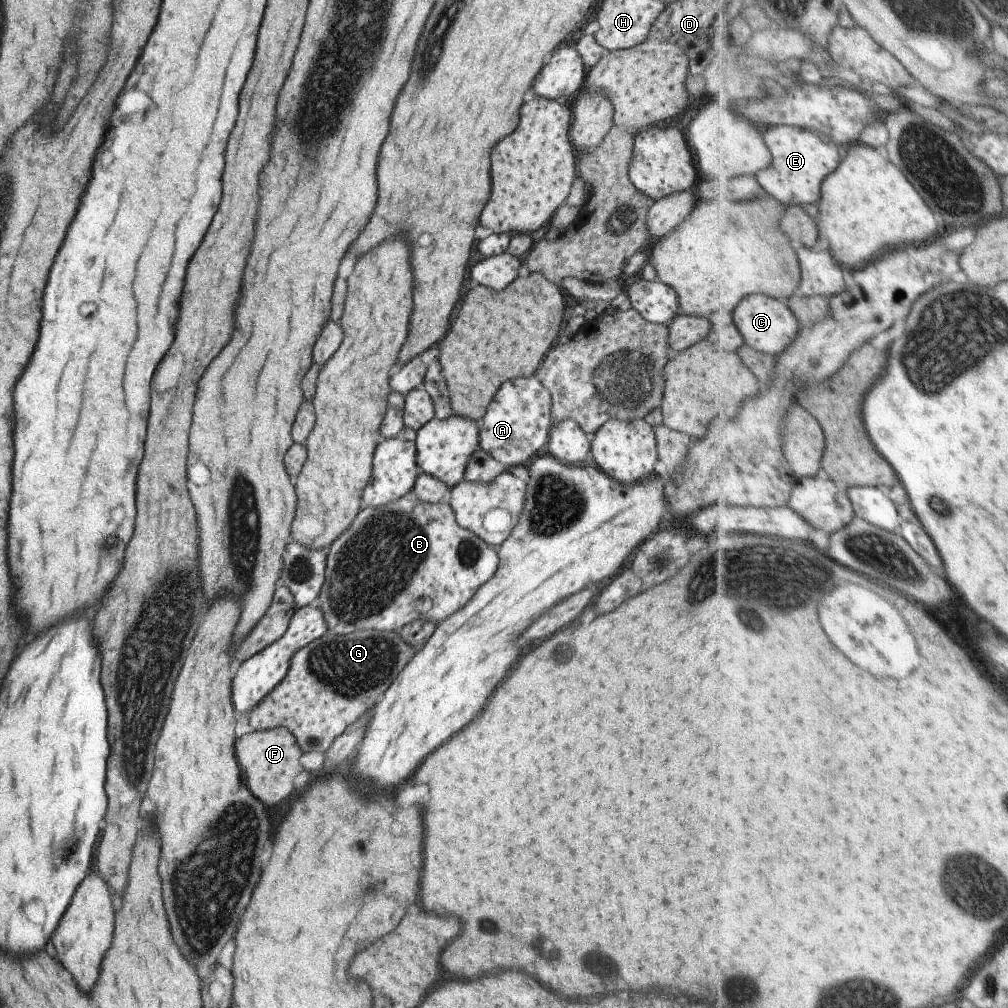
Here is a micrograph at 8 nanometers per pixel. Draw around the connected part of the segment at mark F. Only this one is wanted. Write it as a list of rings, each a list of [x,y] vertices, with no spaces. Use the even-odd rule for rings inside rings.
[[[283,727],[253,731],[235,740],[235,756],[241,774],[245,774],[245,786],[265,806],[275,806],[291,794],[293,780],[303,770],[299,763],[301,753],[293,735]]]

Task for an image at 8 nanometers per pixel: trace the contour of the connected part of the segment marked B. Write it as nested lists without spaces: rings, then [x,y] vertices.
[[[412,491],[406,496],[383,506],[377,508],[367,506],[360,510],[353,519],[353,522],[351,522],[351,526],[349,526],[341,536],[337,536],[337,538],[331,542],[326,555],[325,576],[321,590],[316,596],[316,604],[321,609],[323,618],[325,619],[326,632],[333,632],[333,634],[337,635],[345,635],[355,630],[397,632],[399,628],[412,620],[431,620],[434,624],[441,622],[441,620],[445,620],[447,616],[451,616],[455,610],[459,610],[459,608],[475,594],[477,587],[487,582],[487,580],[493,576],[498,563],[496,548],[483,542],[483,540],[476,534],[473,534],[471,530],[461,528],[461,526],[455,522],[455,514],[453,514],[453,510],[451,510],[451,506],[449,506],[447,500],[437,503],[419,502],[419,500],[413,496]]]

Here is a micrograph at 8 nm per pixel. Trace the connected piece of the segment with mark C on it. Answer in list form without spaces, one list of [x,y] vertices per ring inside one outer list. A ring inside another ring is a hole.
[[[754,293],[744,298],[739,308],[735,310],[735,324],[751,348],[767,354],[781,354],[789,344],[793,343],[800,330],[800,321],[795,318],[787,302],[766,296],[765,293]]]

